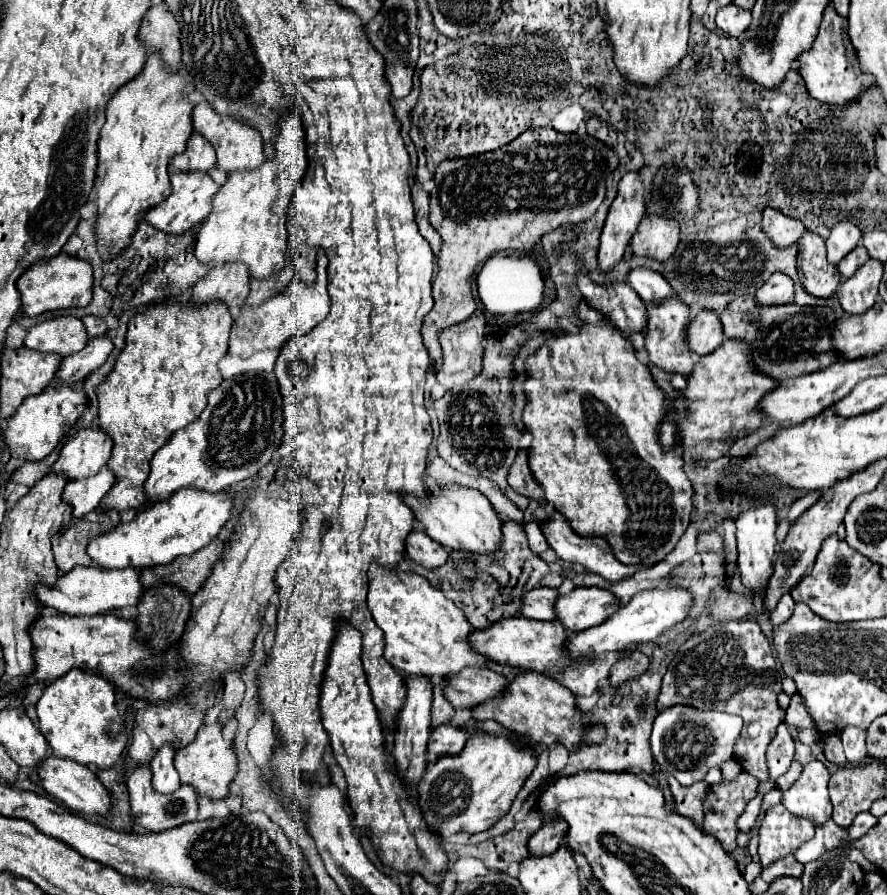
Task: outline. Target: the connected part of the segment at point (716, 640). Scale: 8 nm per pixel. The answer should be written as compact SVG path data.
M753 618L729 620L725 624L715 624L681 644L681 650L677 650L677 656L669 664L669 672L663 678L657 710L689 704L699 710L721 710L741 716L743 730L733 758L745 772L753 774L759 782L765 782L769 780L765 750L785 718L785 712L777 706L779 692L781 674L759 624Z

